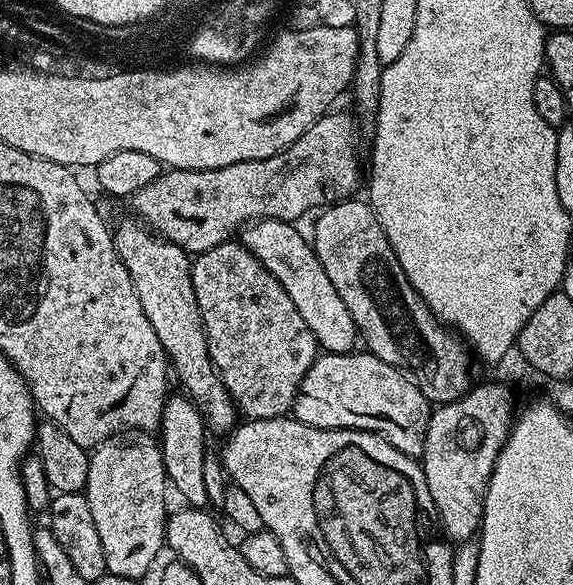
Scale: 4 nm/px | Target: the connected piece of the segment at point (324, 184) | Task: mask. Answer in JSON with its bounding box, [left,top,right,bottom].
[129,111,361,253]

